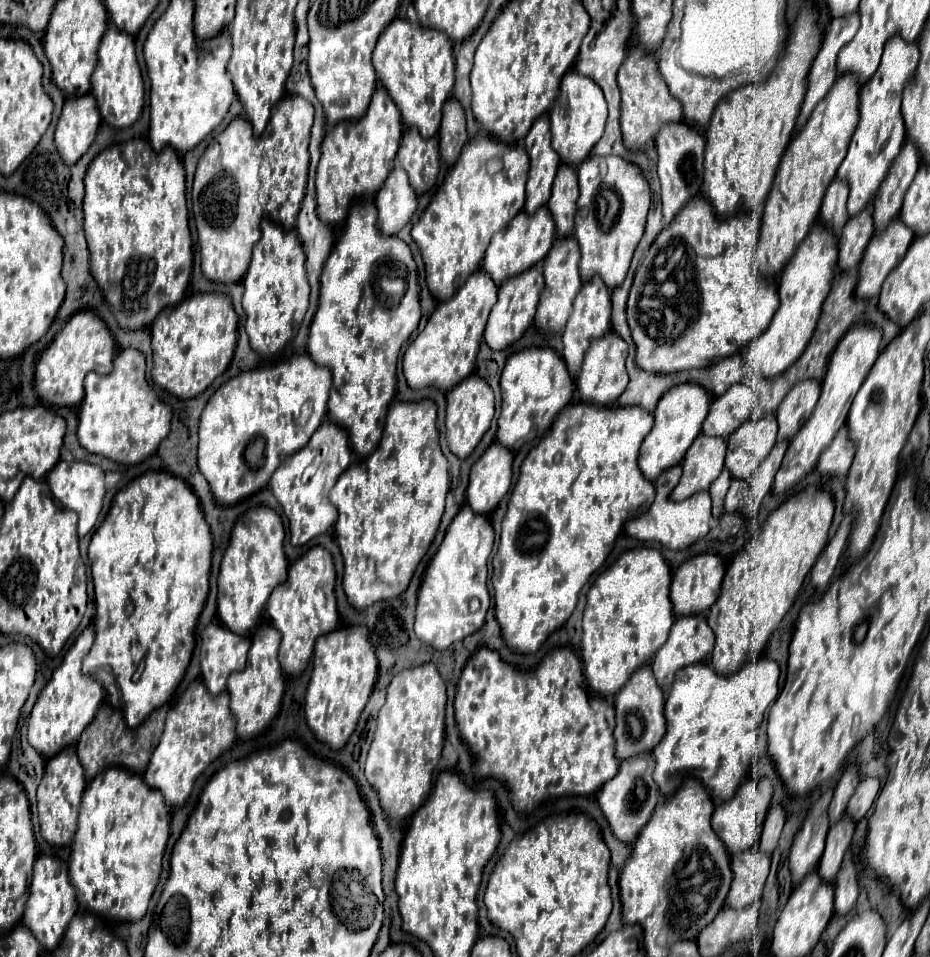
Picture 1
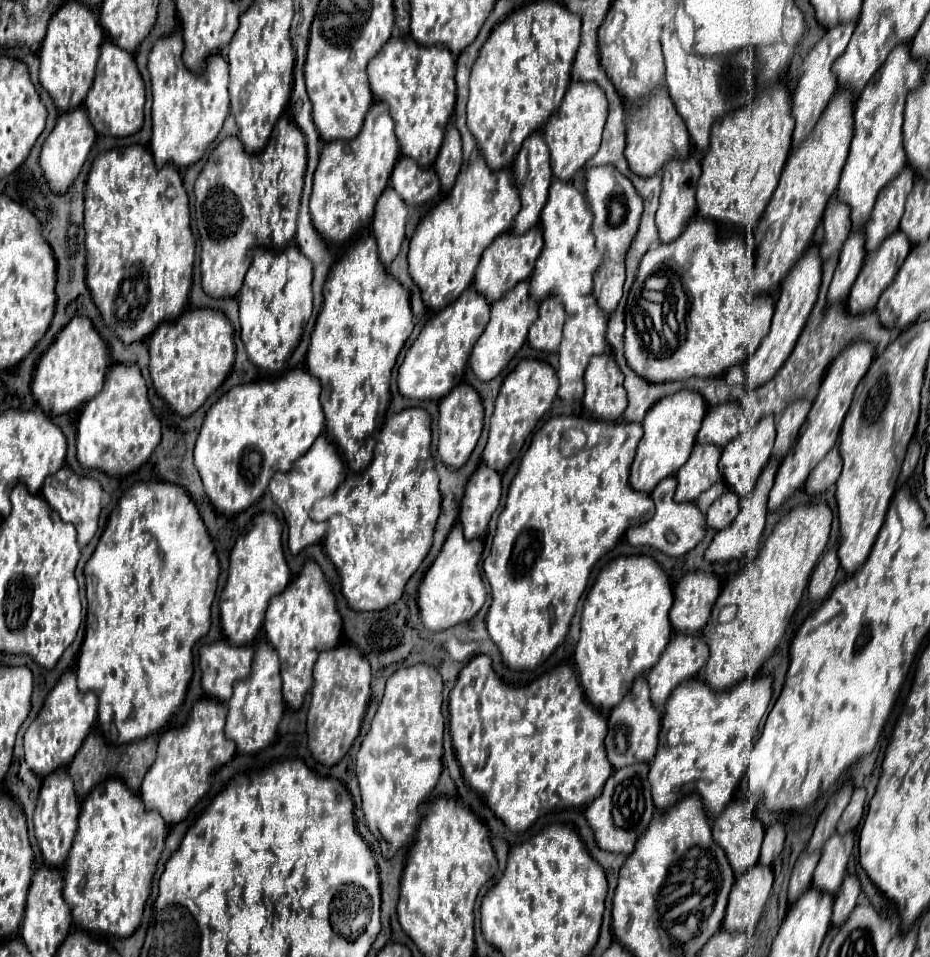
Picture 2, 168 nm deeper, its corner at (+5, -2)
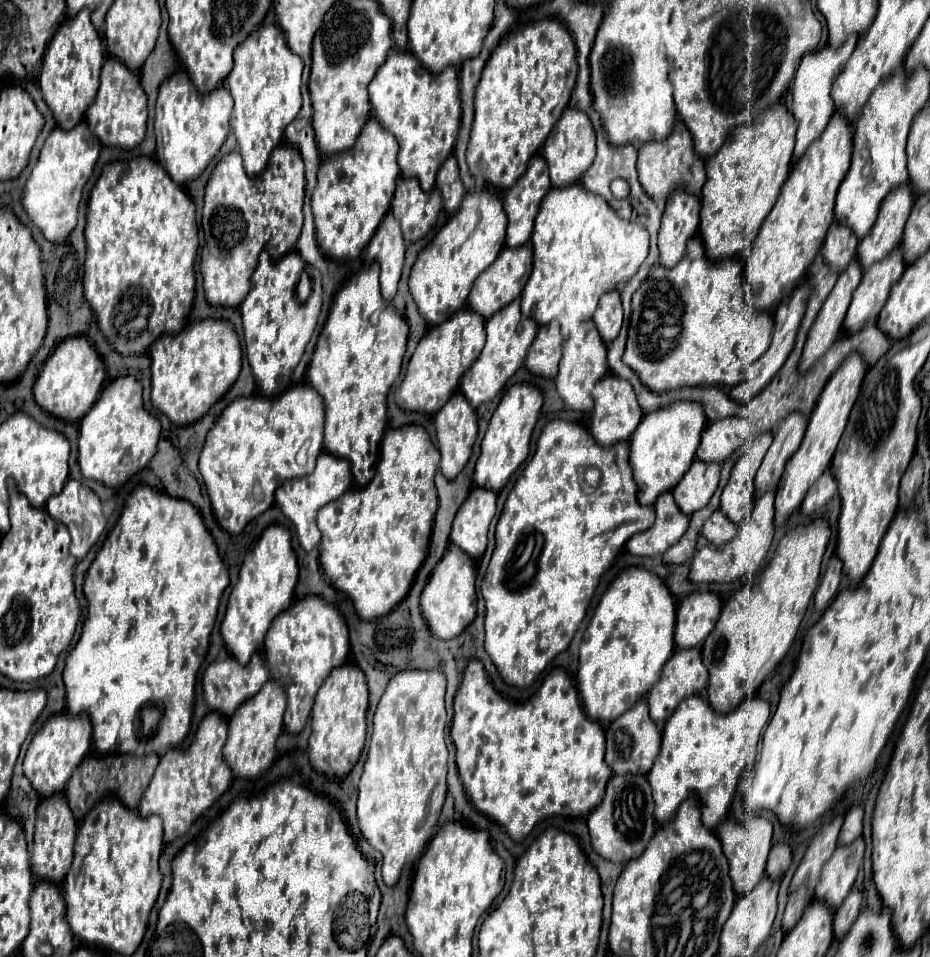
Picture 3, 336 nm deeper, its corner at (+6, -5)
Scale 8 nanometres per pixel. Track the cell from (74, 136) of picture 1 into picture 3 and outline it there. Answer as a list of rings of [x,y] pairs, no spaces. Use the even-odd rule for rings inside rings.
[[[78,122],[72,130],[62,130],[56,126],[46,138],[38,164],[34,166],[26,182],[22,200],[24,210],[28,212],[30,220],[42,230],[46,240],[60,242],[62,238],[66,238],[66,234],[70,234],[70,230],[74,230],[82,188],[92,176],[100,148],[102,144],[98,142],[98,138],[94,138],[94,134],[90,134],[86,122]]]

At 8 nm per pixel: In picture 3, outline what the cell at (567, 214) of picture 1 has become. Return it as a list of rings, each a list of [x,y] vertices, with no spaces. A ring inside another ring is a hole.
[[[582,184],[566,188],[554,186],[548,190],[546,198],[540,204],[532,244],[534,244],[534,270],[522,290],[522,316],[530,316],[538,324],[556,322],[566,342],[574,332],[584,332],[582,324],[588,318],[592,318],[602,290],[608,292],[612,288],[622,286],[622,282],[626,282],[626,278],[630,278],[630,274],[634,274],[634,270],[638,270],[638,266],[644,262],[648,254],[648,232],[638,224],[622,222],[604,202],[604,198],[590,194]]]

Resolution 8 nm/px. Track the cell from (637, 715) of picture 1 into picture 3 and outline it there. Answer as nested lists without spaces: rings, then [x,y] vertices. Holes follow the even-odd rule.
[[[640,698],[606,730],[606,764],[612,768],[614,774],[648,774],[660,752],[660,738],[662,736],[648,714],[646,698]]]

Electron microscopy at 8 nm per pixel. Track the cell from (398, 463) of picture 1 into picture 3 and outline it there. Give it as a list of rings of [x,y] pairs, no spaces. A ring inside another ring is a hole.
[[[404,424],[388,430],[382,438],[376,474],[368,486],[348,490],[316,514],[316,524],[322,532],[320,566],[332,586],[350,596],[358,616],[364,620],[388,614],[406,596],[426,558],[438,508],[434,488],[438,464],[440,454],[422,426]]]

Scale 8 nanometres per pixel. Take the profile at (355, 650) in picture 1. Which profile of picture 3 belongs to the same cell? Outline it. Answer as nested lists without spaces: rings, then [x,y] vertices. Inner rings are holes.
[[[344,664],[330,670],[328,678],[316,694],[312,708],[312,734],[308,742],[308,754],[316,772],[342,778],[354,768],[366,740],[366,708],[368,686],[364,672],[356,664]]]

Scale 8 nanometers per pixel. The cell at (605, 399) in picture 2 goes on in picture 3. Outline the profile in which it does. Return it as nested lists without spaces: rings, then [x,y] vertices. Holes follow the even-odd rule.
[[[612,372],[596,382],[596,386],[594,386],[594,410],[592,410],[590,432],[592,432],[594,440],[598,442],[598,446],[606,448],[606,446],[612,446],[614,442],[628,440],[632,430],[638,426],[640,420],[642,420],[642,412],[638,410],[636,394],[634,394],[634,388],[630,386],[630,382],[626,382],[624,378],[618,378]]]

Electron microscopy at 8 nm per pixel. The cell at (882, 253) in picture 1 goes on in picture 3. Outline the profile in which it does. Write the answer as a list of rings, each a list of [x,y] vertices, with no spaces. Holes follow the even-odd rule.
[[[900,248],[892,250],[882,262],[876,262],[862,274],[862,282],[852,294],[852,304],[844,318],[848,332],[858,332],[868,320],[876,320],[890,288],[904,272],[904,254]]]

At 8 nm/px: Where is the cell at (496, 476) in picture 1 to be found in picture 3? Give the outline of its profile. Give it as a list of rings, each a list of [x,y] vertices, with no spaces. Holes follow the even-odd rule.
[[[472,488],[464,504],[460,506],[450,542],[462,548],[468,556],[480,558],[488,544],[488,526],[496,510],[496,492],[488,488]]]

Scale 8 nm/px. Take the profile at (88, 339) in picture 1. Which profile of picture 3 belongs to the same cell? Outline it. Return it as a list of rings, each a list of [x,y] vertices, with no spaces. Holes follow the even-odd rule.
[[[68,336],[56,346],[56,350],[44,362],[44,368],[40,370],[34,386],[34,400],[40,408],[58,418],[78,420],[96,402],[104,380],[106,380],[106,366],[96,348],[88,342],[88,338]]]

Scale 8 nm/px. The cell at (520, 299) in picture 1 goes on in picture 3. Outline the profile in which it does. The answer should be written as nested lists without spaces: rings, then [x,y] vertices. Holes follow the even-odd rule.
[[[516,298],[514,302],[510,302],[508,306],[504,306],[502,310],[498,310],[494,316],[490,316],[486,320],[486,334],[488,334],[486,346],[480,352],[478,360],[464,372],[462,382],[460,382],[460,390],[472,406],[478,408],[480,404],[490,402],[504,388],[508,378],[526,360],[526,350],[528,350],[530,342],[534,340],[536,330],[538,330],[538,324],[532,318],[522,318],[520,298]]]

